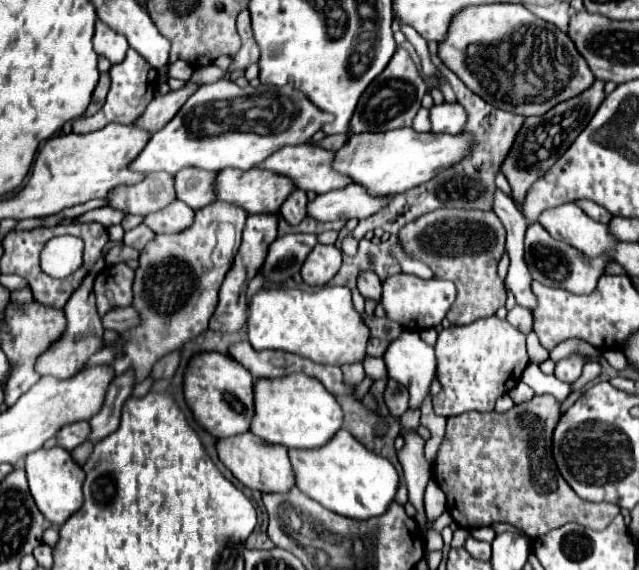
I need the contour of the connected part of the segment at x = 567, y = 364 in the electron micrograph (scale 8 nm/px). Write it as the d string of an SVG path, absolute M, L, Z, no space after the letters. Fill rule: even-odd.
M571 355L567 359L561 359L561 361L557 361L555 377L565 383L575 383L581 375L583 365L585 365L585 359L581 355Z

